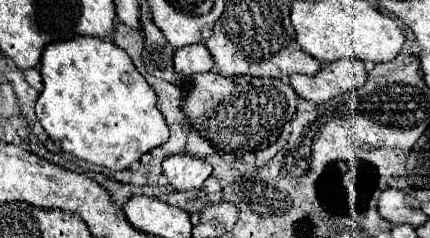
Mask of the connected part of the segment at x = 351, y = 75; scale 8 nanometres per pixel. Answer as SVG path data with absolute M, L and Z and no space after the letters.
M340 59L324 65L320 73L308 75L290 75L290 85L302 99L314 103L324 103L340 93L358 89L366 83L364 63L356 59Z

